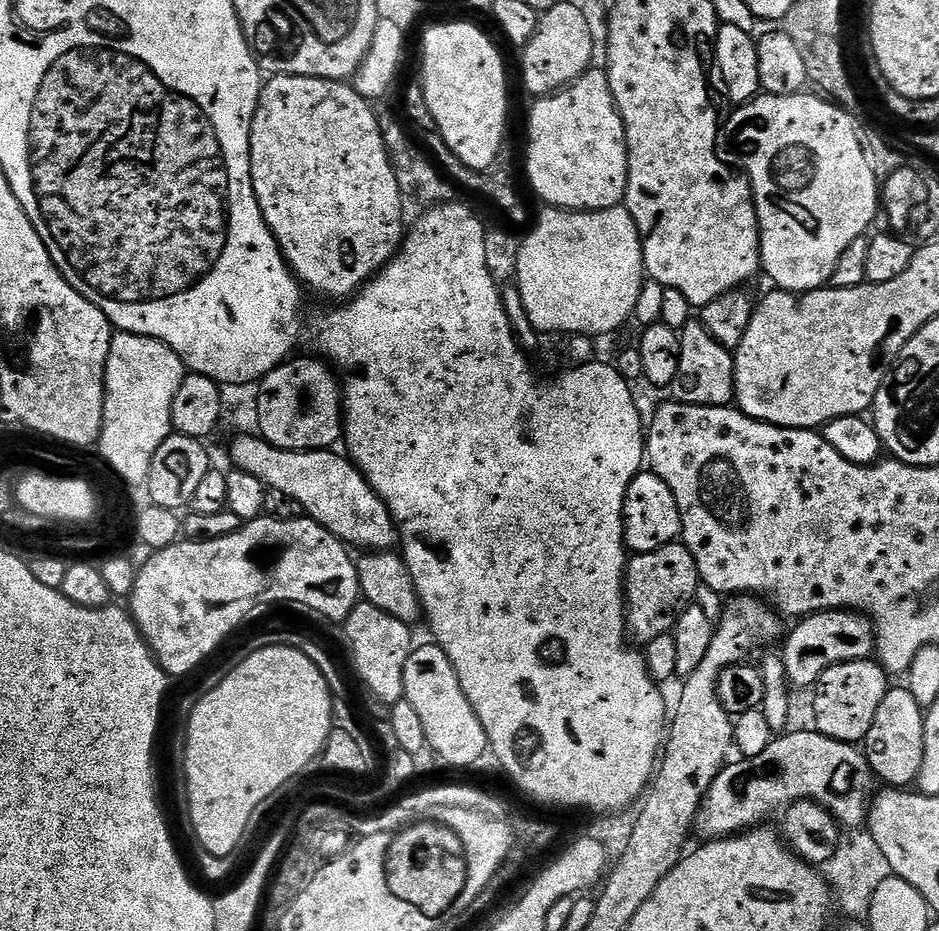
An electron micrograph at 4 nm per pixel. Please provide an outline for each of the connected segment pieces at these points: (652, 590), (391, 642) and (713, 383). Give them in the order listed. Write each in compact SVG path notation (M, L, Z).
M673 542L653 552L638 552L629 559L624 578L624 594L626 597L626 632L637 645L643 646L654 642L658 634L671 632L676 626L676 617L683 608L697 599L696 588L701 587L698 566L694 562L694 554L682 542Z
M361 602L350 610L350 614L342 622L344 636L348 639L348 648L352 651L352 664L360 675L362 683L368 687L368 692L376 700L381 700L385 706L397 704L404 699L404 671L406 658L410 658L414 641L412 628L392 617L376 606Z
M699 318L688 320L686 326L679 329L679 334L678 374L670 386L671 399L678 404L693 404L707 408L731 405L736 395L736 361L733 353L708 333Z

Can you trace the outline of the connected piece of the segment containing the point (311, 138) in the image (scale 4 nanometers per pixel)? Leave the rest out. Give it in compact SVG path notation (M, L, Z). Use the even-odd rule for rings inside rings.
M272 76L263 81L260 101L252 119L252 185L264 220L279 242L280 251L284 253L288 267L292 269L292 275L309 293L317 292L320 296L329 296L330 299L336 300L332 302L340 302L355 296L381 268L390 263L406 235L406 223L404 224L406 200L400 193L398 182L393 180L384 135L380 133L373 105L363 100L356 93L355 87L348 82L329 82L309 76Z

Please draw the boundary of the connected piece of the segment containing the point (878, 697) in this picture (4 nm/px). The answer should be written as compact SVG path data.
M875 659L842 662L830 666L814 685L814 710L818 710L816 731L838 742L859 745L870 730L874 714L878 714L878 706L882 703L882 698L886 698L889 687L889 673L885 672Z

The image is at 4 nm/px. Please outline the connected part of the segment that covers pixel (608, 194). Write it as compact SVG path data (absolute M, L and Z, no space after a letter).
M589 70L567 88L561 88L551 96L541 96L533 104L536 105L528 112L528 180L532 183L533 190L545 200L543 203L553 208L566 208L570 212L597 212L617 207L623 201L624 191L628 185L628 143L624 137L624 123L620 111L616 108L614 94L610 90L607 71Z

